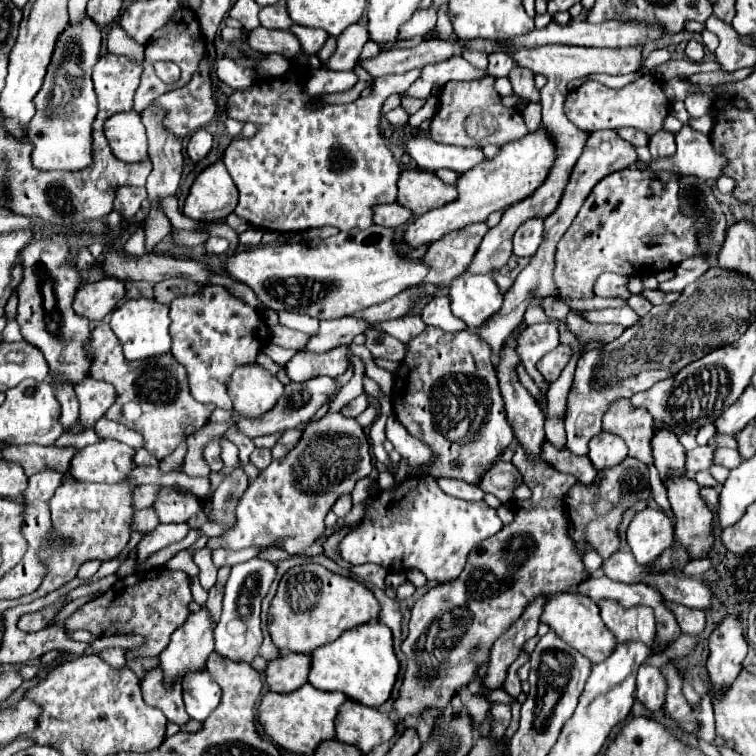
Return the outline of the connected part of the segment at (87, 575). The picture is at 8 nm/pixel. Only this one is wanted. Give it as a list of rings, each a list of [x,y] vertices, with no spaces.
[[[93,560],[84,563],[78,570],[77,577],[82,580],[90,579],[99,569],[101,561]]]

